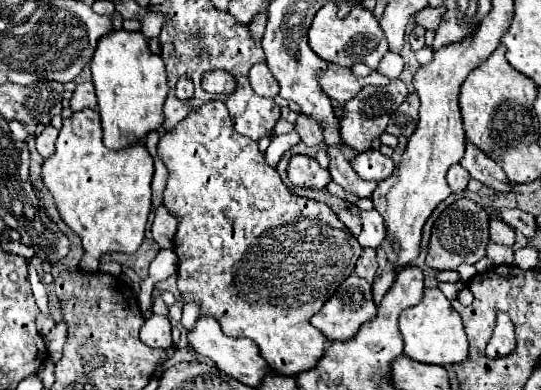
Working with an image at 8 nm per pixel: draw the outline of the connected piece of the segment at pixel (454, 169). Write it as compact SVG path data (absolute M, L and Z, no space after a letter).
M459 163L449 167L447 183L449 183L451 191L465 191L467 189L467 181L469 181L469 173Z

